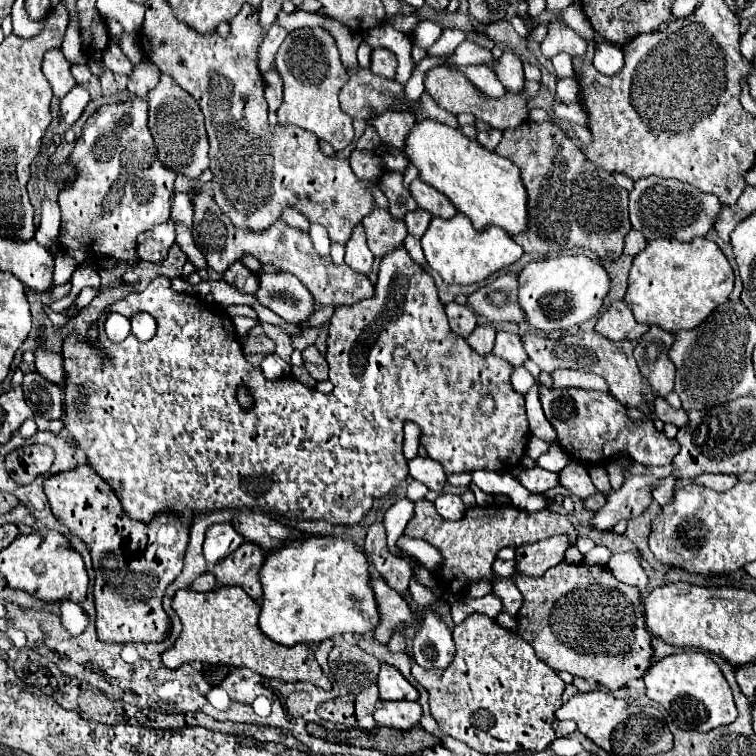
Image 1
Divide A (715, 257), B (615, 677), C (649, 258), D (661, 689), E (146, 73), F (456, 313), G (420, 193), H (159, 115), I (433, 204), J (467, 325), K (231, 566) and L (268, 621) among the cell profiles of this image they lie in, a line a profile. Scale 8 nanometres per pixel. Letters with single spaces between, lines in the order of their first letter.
A C
B
D
E
F J
G I
H
K
L

